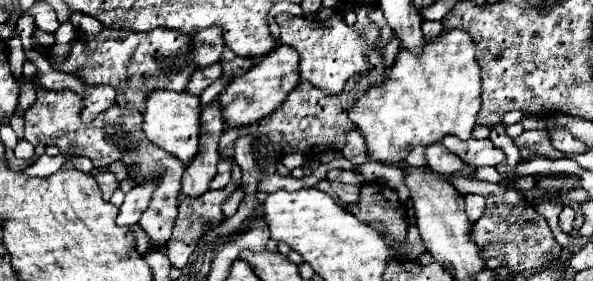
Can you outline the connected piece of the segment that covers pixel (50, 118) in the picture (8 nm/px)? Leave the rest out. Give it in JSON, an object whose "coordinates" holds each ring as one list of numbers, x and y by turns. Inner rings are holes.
{"coordinates":[[44,86,36,88,36,100,34,104,26,110,26,126,24,126,24,140,30,144,44,144,44,146,58,146,62,154,72,154,72,156,86,156,92,160,96,168,108,166,118,160,126,160,126,154,130,156,130,178,134,184,142,184,148,180,158,180,160,184,156,186,152,194,152,202,138,220,138,226,148,234,150,246,152,248,162,248,170,240,170,232,176,220,178,212,178,198,180,198,180,178,184,174,184,164,172,156,170,152,158,148,152,144,144,130,142,130,142,114,138,110,124,110,118,104,112,104,108,110,104,110,94,122,84,124,80,118,80,108,82,97,72,92,72,90,48,90]]}

